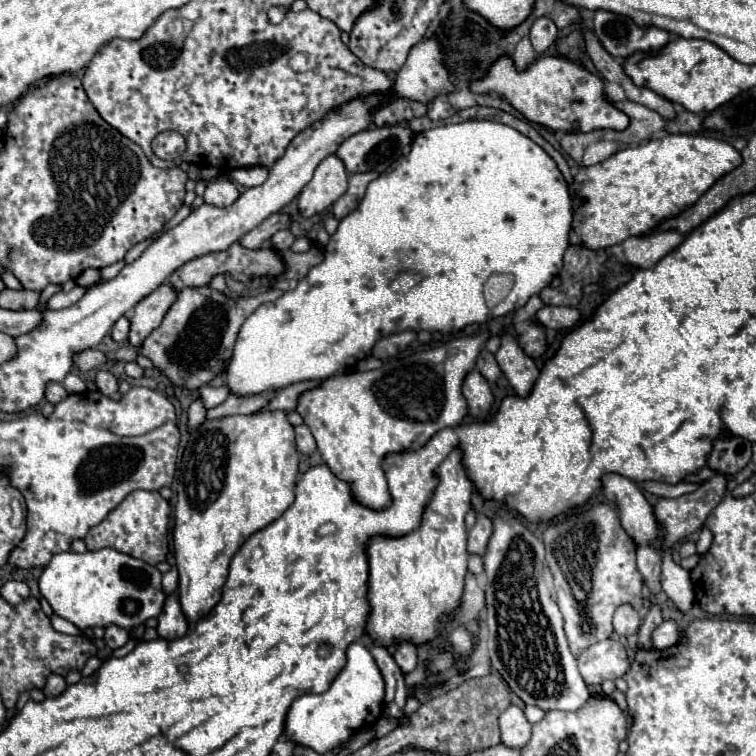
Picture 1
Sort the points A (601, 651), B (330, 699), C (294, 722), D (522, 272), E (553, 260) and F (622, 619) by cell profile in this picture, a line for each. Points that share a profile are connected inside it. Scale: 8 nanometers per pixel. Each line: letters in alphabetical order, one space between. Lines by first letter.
A
B C
D E
F

